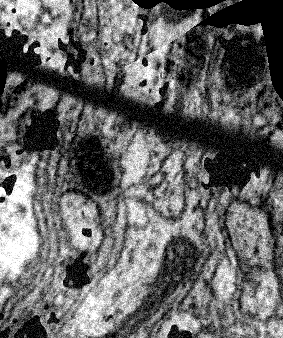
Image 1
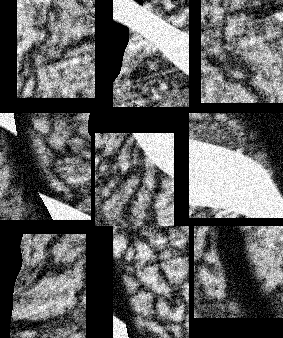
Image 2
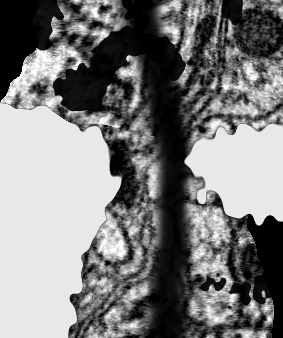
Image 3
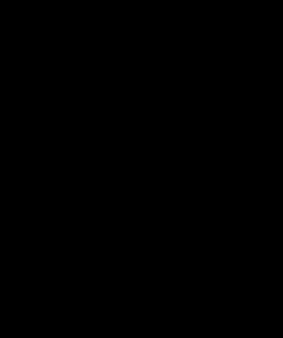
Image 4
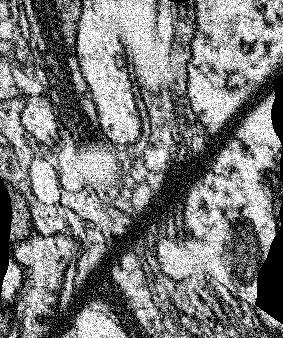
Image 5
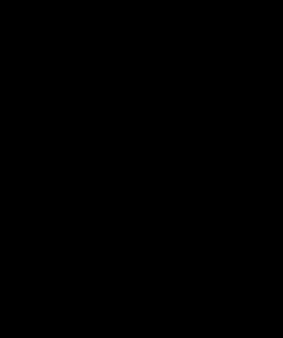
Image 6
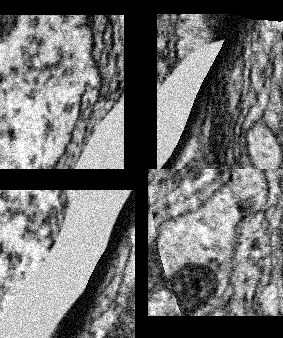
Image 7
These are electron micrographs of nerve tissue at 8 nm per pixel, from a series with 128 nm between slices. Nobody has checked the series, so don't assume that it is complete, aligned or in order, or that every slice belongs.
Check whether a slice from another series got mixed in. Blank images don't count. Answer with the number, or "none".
2

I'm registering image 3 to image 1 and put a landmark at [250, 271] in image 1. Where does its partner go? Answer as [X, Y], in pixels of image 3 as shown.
[193, 276]

